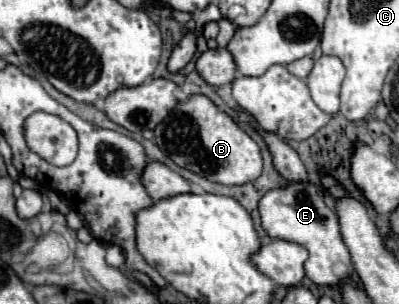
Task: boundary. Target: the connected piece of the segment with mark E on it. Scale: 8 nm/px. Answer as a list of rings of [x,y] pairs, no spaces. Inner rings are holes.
[[[290,183],[284,189],[268,191],[260,199],[260,215],[262,227],[274,239],[280,237],[284,241],[294,241],[308,249],[310,257],[306,261],[306,277],[322,287],[336,287],[352,277],[354,267],[350,263],[350,255],[340,237],[338,217],[334,209],[330,209],[324,201],[324,191],[312,183]]]

